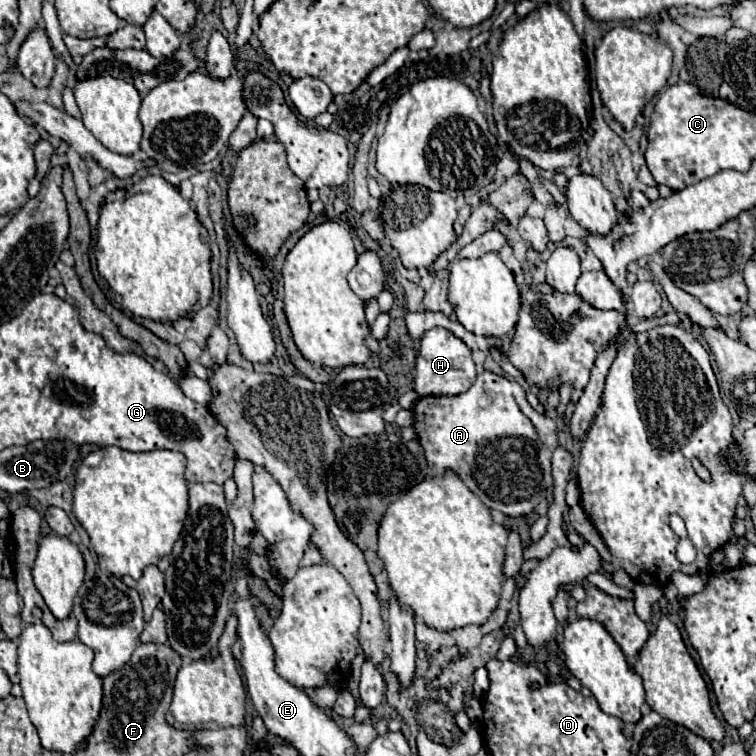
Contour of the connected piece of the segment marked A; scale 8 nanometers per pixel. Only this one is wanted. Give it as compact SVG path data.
M478 374L470 390L458 396L424 396L414 404L414 428L418 442L424 450L424 458L430 470L440 476L444 470L454 470L460 480L490 508L500 510L506 516L530 514L536 504L546 496L546 488L552 484L550 456L552 450L544 448L534 424L520 412L514 398L514 382L492 374Z

